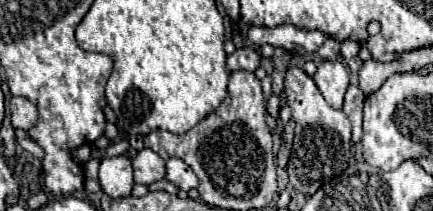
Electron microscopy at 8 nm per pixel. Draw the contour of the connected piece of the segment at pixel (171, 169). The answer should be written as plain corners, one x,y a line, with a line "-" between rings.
167,159
165,161
165,179
171,181
177,189
183,189
183,191
197,187
195,173
181,159

